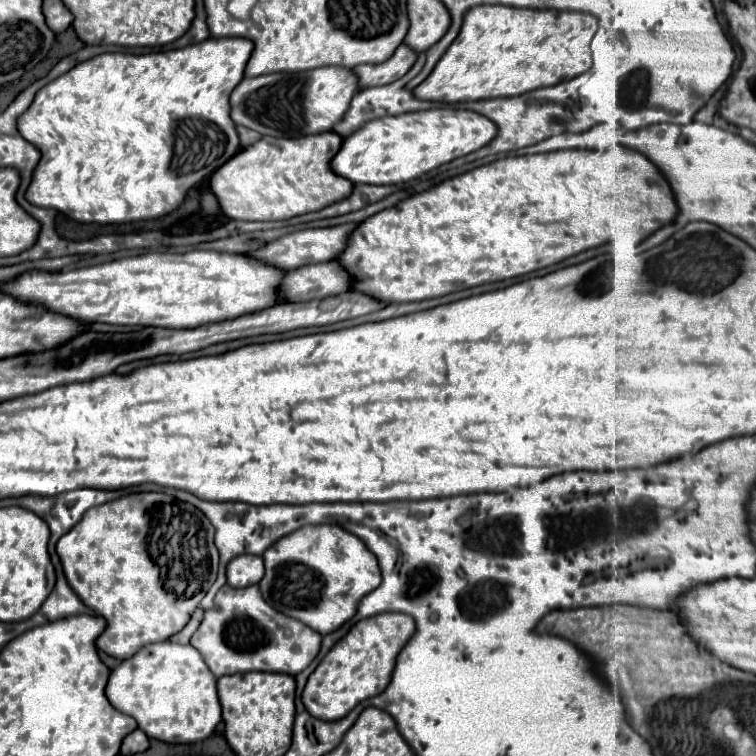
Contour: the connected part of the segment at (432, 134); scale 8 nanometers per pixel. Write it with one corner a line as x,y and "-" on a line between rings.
441,107
417,113
381,117
345,137
333,159
333,169
353,183
395,185
411,181
453,159
485,147
497,135
495,123
469,109

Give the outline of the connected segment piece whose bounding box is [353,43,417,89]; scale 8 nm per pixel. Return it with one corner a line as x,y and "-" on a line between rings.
401,43
397,47
397,51
393,53
393,57
387,59
385,63
357,65
353,71
359,77
361,89
365,89
365,87
387,85
387,83
393,83
393,81
401,79
413,67
415,61
417,61
417,53
411,51
411,47
407,47
405,43

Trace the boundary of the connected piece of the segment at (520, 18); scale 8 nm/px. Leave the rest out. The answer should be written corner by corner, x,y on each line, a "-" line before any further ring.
477,5
465,13
457,39
449,45
431,75
415,89
415,97
461,103
513,97
557,85
591,69
589,43
595,33
597,19
589,13

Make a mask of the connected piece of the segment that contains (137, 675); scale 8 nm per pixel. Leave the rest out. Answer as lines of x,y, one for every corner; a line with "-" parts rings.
171,641
145,645
111,671
105,695
111,705
133,717
147,737
167,743
203,741
221,721
217,679
191,645
175,645

